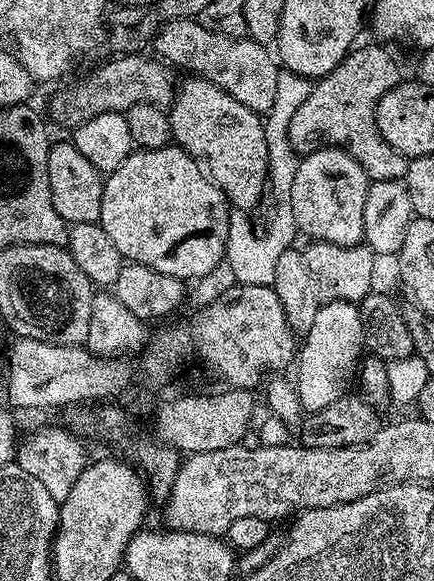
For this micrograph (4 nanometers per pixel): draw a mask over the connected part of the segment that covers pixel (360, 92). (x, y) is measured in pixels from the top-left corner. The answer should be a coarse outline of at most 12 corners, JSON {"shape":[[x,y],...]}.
{"shape":[[379,45],[352,48],[289,123],[300,155],[332,147],[371,181],[409,159],[381,139],[377,103],[401,80]]}

